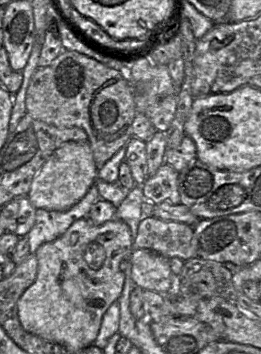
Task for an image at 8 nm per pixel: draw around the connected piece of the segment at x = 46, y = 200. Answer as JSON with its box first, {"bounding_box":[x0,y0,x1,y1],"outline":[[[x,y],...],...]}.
{"bounding_box":[27,141,98,211],"outline":[[[88,141],[65,142],[42,165],[27,194],[36,209],[67,211],[76,205],[96,183],[98,168]]]}

